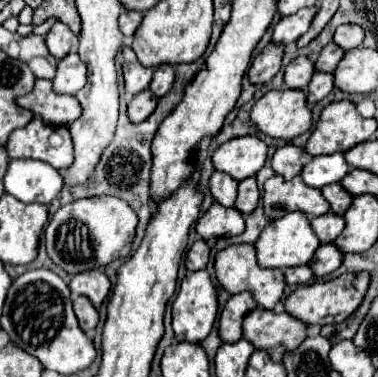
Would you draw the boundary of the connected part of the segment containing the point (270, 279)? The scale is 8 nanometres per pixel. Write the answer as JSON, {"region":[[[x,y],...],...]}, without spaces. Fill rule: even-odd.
{"region":[[[232,244],[224,250],[220,250],[216,254],[216,262],[214,262],[214,270],[216,270],[216,280],[220,284],[220,288],[224,288],[228,294],[240,294],[240,292],[250,292],[254,296],[254,300],[258,302],[260,308],[272,310],[274,304],[282,298],[284,294],[284,274],[282,270],[264,270],[256,264],[256,250],[254,244]]]}

